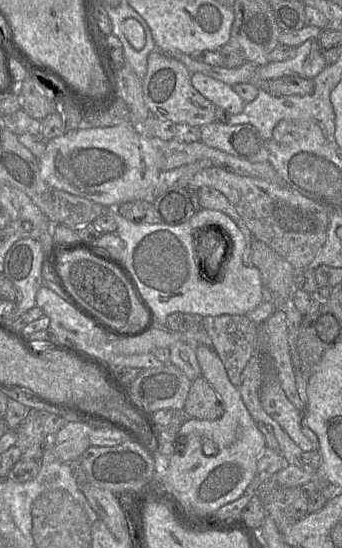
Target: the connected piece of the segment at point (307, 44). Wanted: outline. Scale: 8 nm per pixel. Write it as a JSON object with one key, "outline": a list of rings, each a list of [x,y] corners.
{"outline":[[[309,39],[296,47],[292,58],[270,62],[259,67],[255,74],[255,82],[264,82],[288,75],[313,79],[326,65],[317,40]]]}

